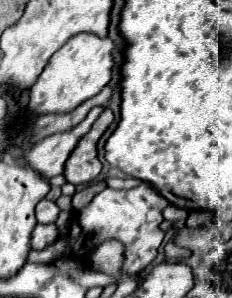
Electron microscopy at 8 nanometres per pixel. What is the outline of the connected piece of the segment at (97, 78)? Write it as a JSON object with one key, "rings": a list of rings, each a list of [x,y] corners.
{"rings":[[[80,33],[80,35],[72,37],[64,47],[60,47],[60,51],[56,51],[56,55],[48,61],[48,67],[44,67],[44,71],[40,73],[38,81],[30,87],[30,103],[28,103],[30,111],[36,115],[70,113],[72,109],[76,109],[86,99],[98,95],[112,77],[112,55],[110,55],[112,49],[114,49],[114,43],[108,37],[100,39],[100,37],[88,35],[88,33]]]}

